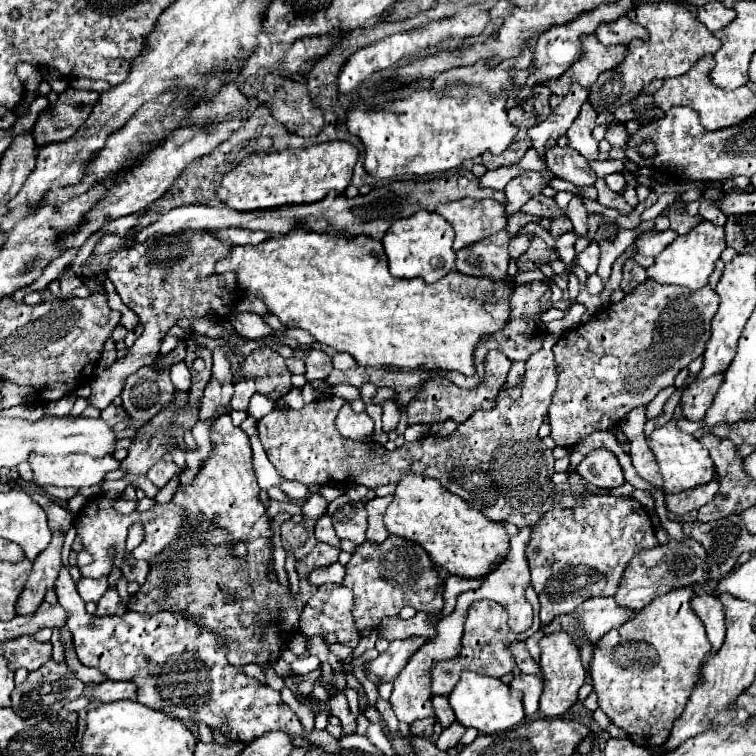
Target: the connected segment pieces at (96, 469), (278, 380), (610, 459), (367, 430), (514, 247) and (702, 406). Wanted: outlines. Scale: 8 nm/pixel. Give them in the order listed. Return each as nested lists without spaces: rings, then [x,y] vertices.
[[[31,454],[31,470],[35,474],[35,486],[61,486],[61,488],[83,488],[101,484],[105,474],[119,466],[119,460],[105,456],[95,460],[87,454],[69,454],[69,456],[39,456]]]
[[[261,346],[255,348],[241,364],[241,376],[255,380],[257,392],[267,396],[269,400],[279,400],[285,396],[291,386],[291,372],[285,366],[285,358],[279,352]]]
[[[593,450],[581,464],[579,464],[579,474],[583,476],[585,482],[613,490],[625,482],[623,470],[619,466],[617,456],[611,450]]]
[[[345,404],[339,414],[337,414],[337,420],[335,420],[335,426],[339,430],[339,434],[343,438],[349,438],[349,440],[367,440],[367,436],[370,436],[374,432],[374,422],[369,417],[367,412],[353,412],[349,404]]]
[[[521,232],[521,234],[517,234],[511,242],[509,242],[509,254],[511,254],[511,258],[519,258],[521,254],[525,254],[525,250],[529,248],[529,242],[533,240],[533,234],[525,234],[525,232]]]
[[[715,374],[707,380],[695,380],[691,382],[681,396],[681,408],[683,418],[687,420],[701,420],[709,406],[713,404],[713,396],[717,394],[719,386],[723,382],[723,374]]]

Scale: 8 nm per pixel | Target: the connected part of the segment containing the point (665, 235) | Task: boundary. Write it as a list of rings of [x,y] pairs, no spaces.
[[[665,230],[665,232],[641,232],[635,238],[635,250],[643,256],[657,256],[663,248],[669,246],[669,242],[673,242],[673,238],[677,238],[677,234],[673,230]]]

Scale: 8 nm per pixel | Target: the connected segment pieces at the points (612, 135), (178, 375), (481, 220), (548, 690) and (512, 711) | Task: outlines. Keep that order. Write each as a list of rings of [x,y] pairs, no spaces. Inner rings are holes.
[[[617,124],[617,126],[611,126],[605,134],[605,138],[611,142],[611,158],[617,158],[617,160],[623,160],[625,162],[625,168],[629,172],[635,172],[639,170],[639,166],[635,162],[631,162],[627,156],[625,156],[625,148],[627,148],[627,142],[629,142],[629,134],[625,130],[623,124]]]
[[[177,362],[177,364],[171,366],[171,380],[173,380],[177,390],[183,390],[183,392],[189,390],[189,386],[191,386],[191,372],[185,366],[185,362]]]
[[[455,200],[441,204],[437,210],[455,230],[453,250],[467,248],[491,234],[505,230],[507,218],[505,208],[497,200]]]
[[[565,632],[543,636],[539,640],[539,646],[541,646],[541,668],[547,678],[541,696],[541,712],[547,718],[555,718],[565,714],[577,702],[577,692],[585,684],[585,668],[579,658],[579,648],[575,646],[573,638],[569,638],[569,634]]]
[[[463,672],[461,680],[449,694],[451,708],[455,710],[457,720],[465,728],[475,728],[481,734],[493,734],[499,730],[507,730],[511,726],[517,726],[525,720],[525,708],[521,702],[521,692],[511,690],[507,684],[503,684],[497,678],[481,676],[475,672]]]

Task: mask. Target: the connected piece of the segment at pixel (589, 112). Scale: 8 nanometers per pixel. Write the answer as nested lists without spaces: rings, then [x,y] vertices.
[[[589,102],[583,104],[581,108],[581,114],[579,118],[573,122],[573,126],[569,128],[567,132],[567,138],[569,138],[569,146],[577,152],[581,152],[587,160],[597,160],[599,156],[599,148],[597,148],[597,140],[593,138],[593,128],[597,126],[595,124],[595,110]]]

